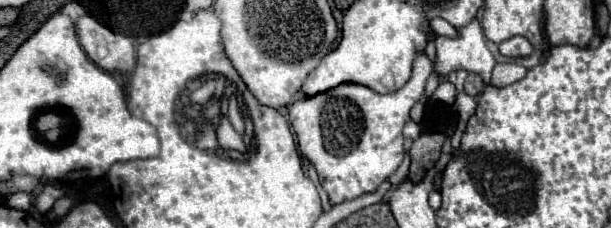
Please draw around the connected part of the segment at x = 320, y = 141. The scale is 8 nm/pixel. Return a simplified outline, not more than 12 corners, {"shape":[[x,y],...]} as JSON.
{"shape":[[432,62],[398,92],[340,84],[288,108],[332,204],[390,178]]}

